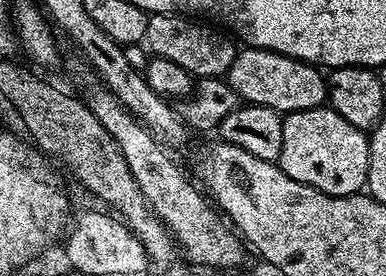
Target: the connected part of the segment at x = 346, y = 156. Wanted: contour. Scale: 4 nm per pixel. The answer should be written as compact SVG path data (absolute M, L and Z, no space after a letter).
M328 106L290 112L283 119L283 150L279 150L276 163L281 165L287 178L295 178L295 182L326 192L328 196L356 196L366 187L369 138L362 129L351 126L347 118Z

